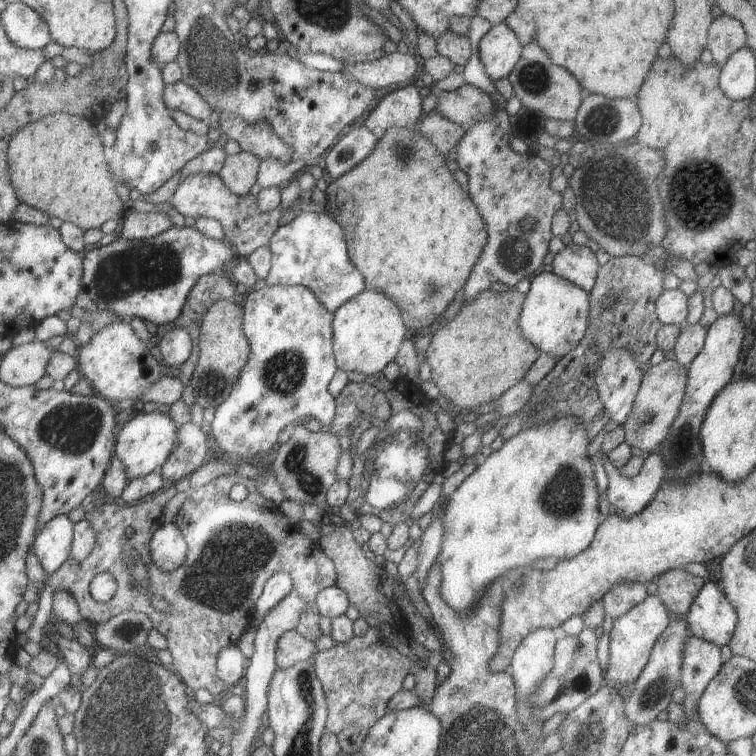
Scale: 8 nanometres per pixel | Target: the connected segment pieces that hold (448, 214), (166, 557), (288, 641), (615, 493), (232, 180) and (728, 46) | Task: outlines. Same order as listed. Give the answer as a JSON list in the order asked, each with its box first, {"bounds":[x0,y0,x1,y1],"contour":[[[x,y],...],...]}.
[{"bounds":[326,126,490,332],"contour":[[[406,126],[406,128],[390,128],[390,130],[381,133],[382,139],[378,148],[374,150],[374,154],[370,158],[364,159],[360,162],[354,170],[348,174],[342,175],[340,178],[335,179],[326,188],[326,193],[329,195],[328,210],[338,222],[345,226],[347,237],[349,238],[349,248],[353,262],[357,264],[358,268],[366,275],[368,289],[373,291],[382,291],[384,294],[390,295],[400,306],[402,312],[405,314],[406,324],[412,330],[418,332],[425,332],[427,329],[436,322],[442,319],[446,314],[446,310],[454,304],[454,300],[458,298],[458,294],[466,288],[466,284],[470,282],[470,278],[476,269],[478,260],[482,258],[484,250],[489,246],[490,233],[489,226],[486,224],[481,207],[474,200],[471,191],[466,190],[458,178],[454,176],[454,172],[448,166],[449,159],[437,146],[432,142],[426,134],[423,134],[420,128]]]},{"bounds":[152,522,189,571],"contour":[[[164,522],[154,536],[152,551],[155,562],[163,570],[176,571],[186,565],[189,543],[178,522]]]},{"bounds":[277,629,320,669],"contour":[[[294,629],[286,632],[279,643],[277,662],[280,669],[290,669],[300,662],[308,661],[320,653],[316,644]]]},{"bounds":[597,452,666,516],"contour":[[[597,452],[609,478],[607,486],[608,502],[615,512],[623,516],[632,516],[654,500],[660,486],[666,480],[666,462],[662,452],[645,455],[640,472],[634,478],[622,476],[619,470],[608,460],[607,453]]]},{"bounds":[221,149,262,196],"contour":[[[242,149],[228,157],[221,176],[236,194],[246,196],[259,183],[262,162],[258,155]]]},{"bounds":[707,15,747,67],"contour":[[[722,15],[715,18],[708,29],[707,48],[713,56],[713,62],[720,67],[728,62],[728,58],[747,46],[747,34],[737,18]]]}]

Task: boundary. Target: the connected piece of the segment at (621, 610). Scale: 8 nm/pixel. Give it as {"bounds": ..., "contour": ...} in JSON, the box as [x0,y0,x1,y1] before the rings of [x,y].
{"bounds":[603,584,649,620],"contour":[[[619,584],[603,596],[605,616],[612,620],[620,618],[626,612],[630,612],[634,606],[640,604],[649,594],[646,591],[647,584]]]}

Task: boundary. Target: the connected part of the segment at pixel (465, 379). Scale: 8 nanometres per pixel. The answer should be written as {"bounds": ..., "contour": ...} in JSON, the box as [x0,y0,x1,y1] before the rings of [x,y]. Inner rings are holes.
{"bounds":[428,288,541,412],"contour":[[[509,288],[505,292],[484,290],[474,302],[468,302],[468,306],[464,306],[462,314],[454,322],[434,333],[428,354],[433,379],[458,410],[469,412],[476,410],[482,404],[490,404],[498,400],[506,390],[513,388],[516,382],[526,377],[532,364],[541,356],[541,350],[525,337],[521,329],[520,318],[524,304],[525,294],[516,288]]]}

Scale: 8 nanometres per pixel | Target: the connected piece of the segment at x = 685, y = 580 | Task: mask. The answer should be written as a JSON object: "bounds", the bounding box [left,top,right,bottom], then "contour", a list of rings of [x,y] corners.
{"bounds":[655,568,705,618],"contour":[[[683,568],[666,571],[655,579],[658,596],[667,606],[670,614],[682,618],[690,612],[690,607],[694,604],[694,599],[702,590],[705,581]]]}

